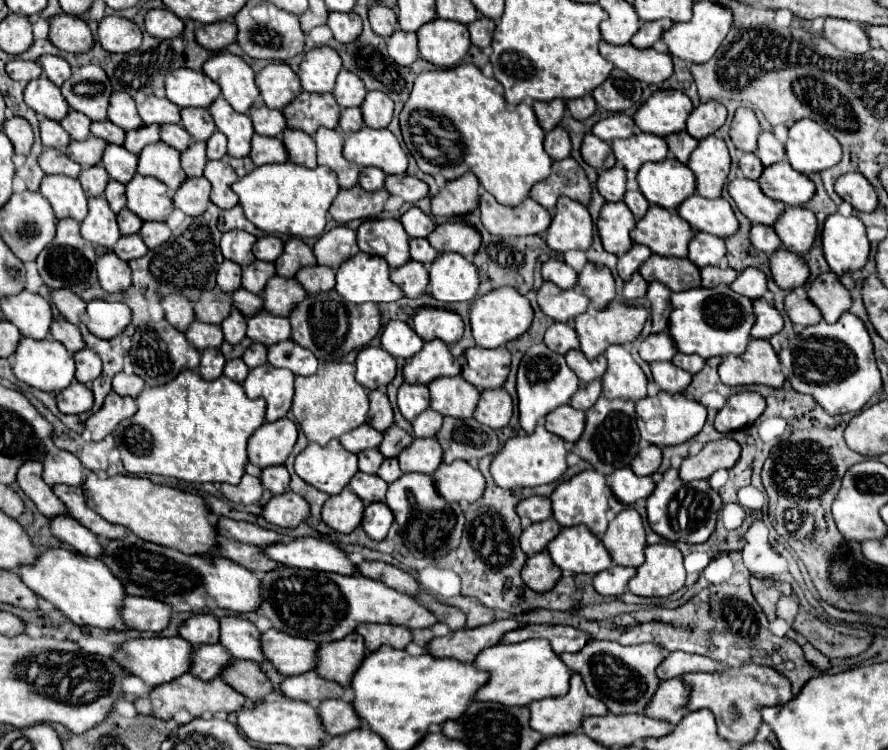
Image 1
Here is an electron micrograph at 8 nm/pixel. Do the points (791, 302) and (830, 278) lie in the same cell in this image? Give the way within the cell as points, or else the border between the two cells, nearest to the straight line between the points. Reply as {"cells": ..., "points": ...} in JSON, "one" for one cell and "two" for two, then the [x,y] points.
{"cells":"two","points":[[805,295],[810,299],[810,302],[812,302],[812,304],[814,304],[814,306],[816,306],[818,310],[820,310],[823,319]]}

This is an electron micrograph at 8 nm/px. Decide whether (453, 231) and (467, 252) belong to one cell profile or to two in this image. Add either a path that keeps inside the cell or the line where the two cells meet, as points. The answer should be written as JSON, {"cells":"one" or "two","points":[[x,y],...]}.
{"cells":"one","points":[[459,242]]}

